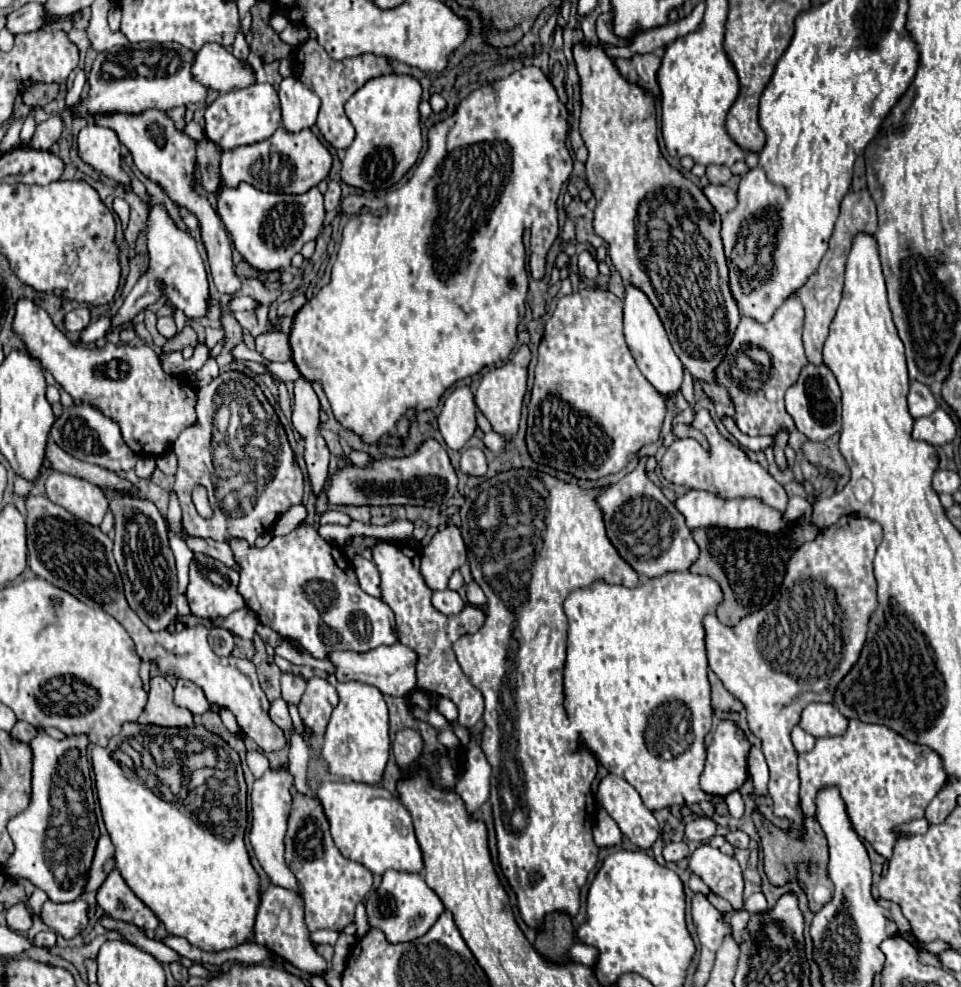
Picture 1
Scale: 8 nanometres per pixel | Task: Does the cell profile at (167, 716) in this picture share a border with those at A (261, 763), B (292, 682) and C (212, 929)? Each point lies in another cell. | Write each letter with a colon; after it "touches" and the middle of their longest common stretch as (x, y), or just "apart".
A: apart
B: apart
C: touches (155, 724)

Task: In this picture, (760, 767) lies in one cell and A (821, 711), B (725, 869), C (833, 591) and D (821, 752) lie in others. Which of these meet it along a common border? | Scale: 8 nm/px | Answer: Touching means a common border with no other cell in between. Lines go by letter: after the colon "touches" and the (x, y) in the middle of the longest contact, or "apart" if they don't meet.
A: apart
B: apart
C: touches (767, 767)
D: apart

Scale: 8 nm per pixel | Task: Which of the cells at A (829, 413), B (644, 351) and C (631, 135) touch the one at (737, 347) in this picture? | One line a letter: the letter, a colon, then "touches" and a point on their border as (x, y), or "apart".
A: touches (786, 391)
B: apart
C: touches (727, 348)

